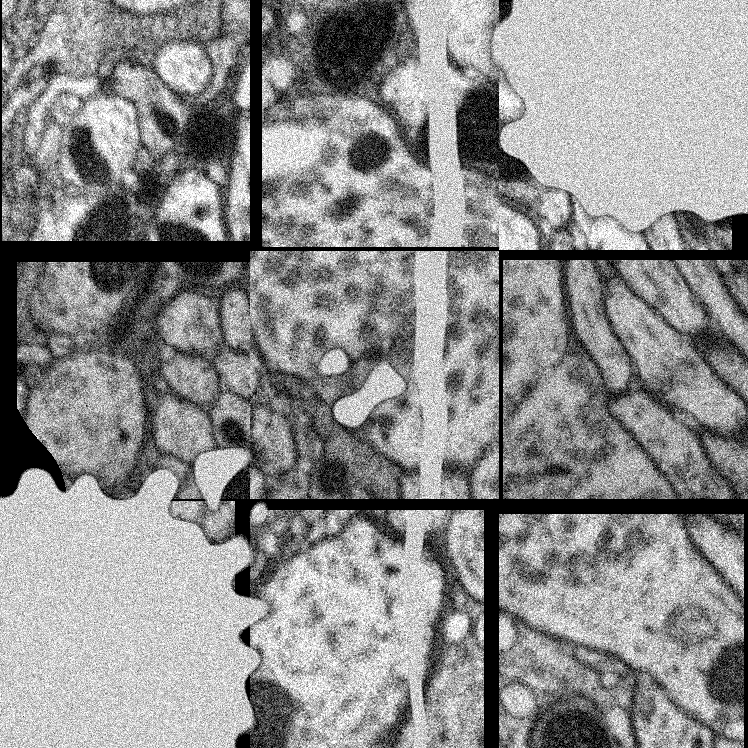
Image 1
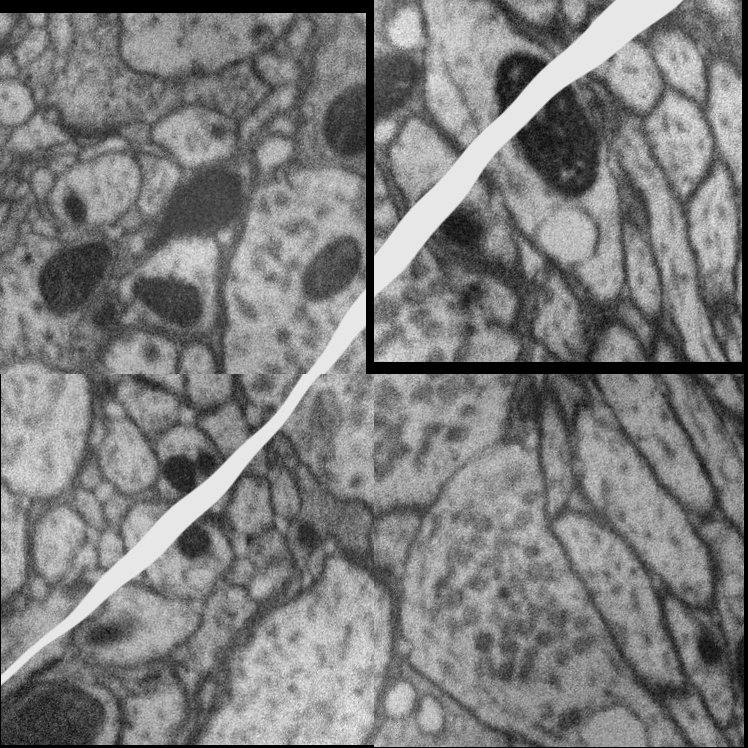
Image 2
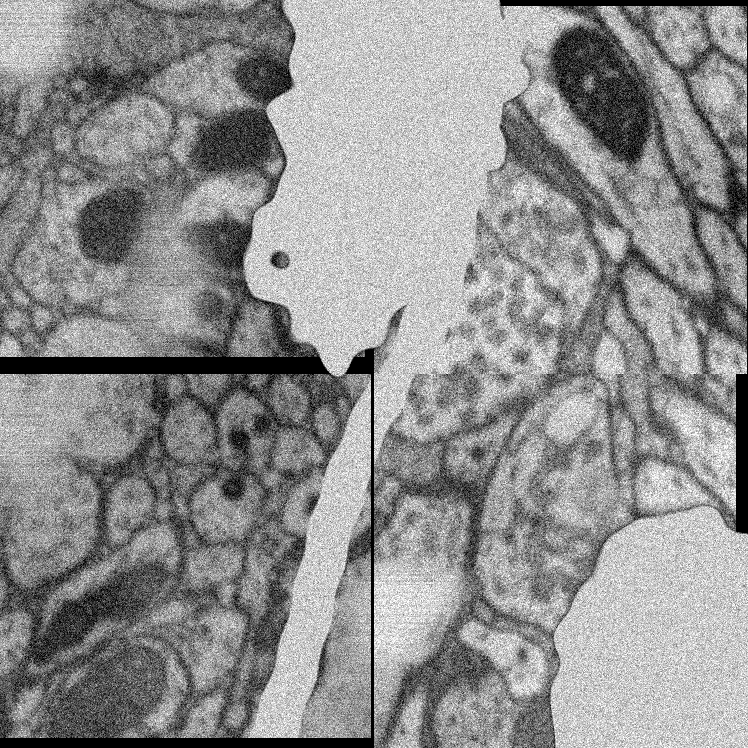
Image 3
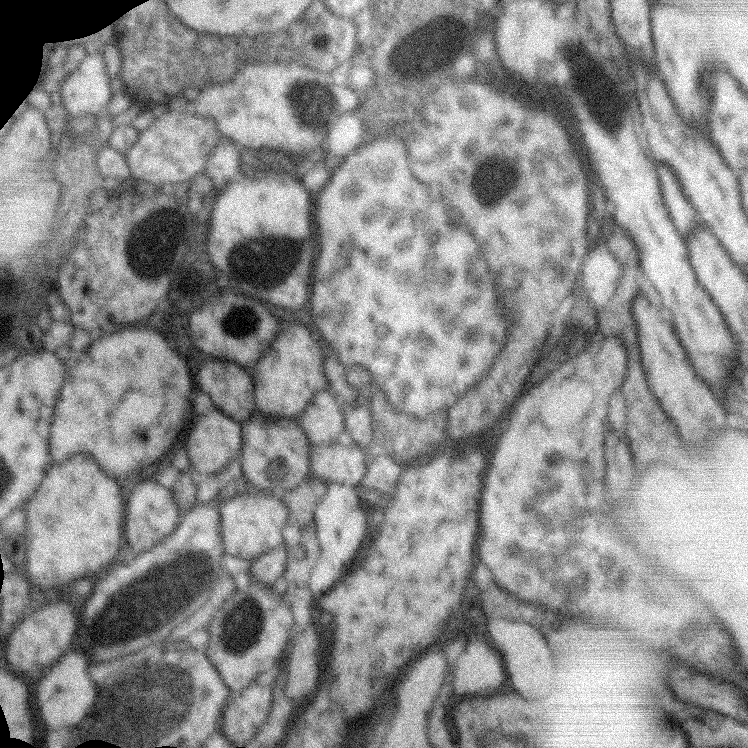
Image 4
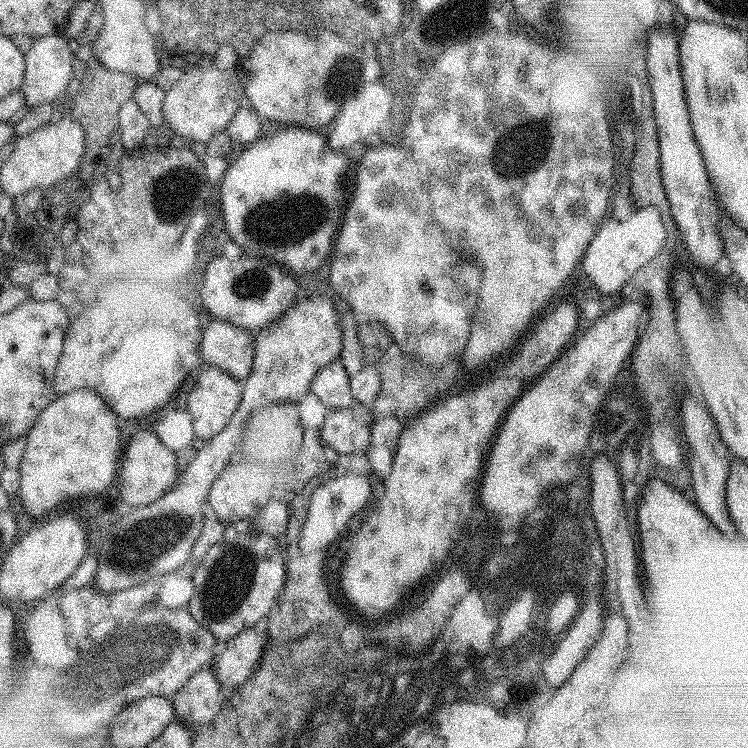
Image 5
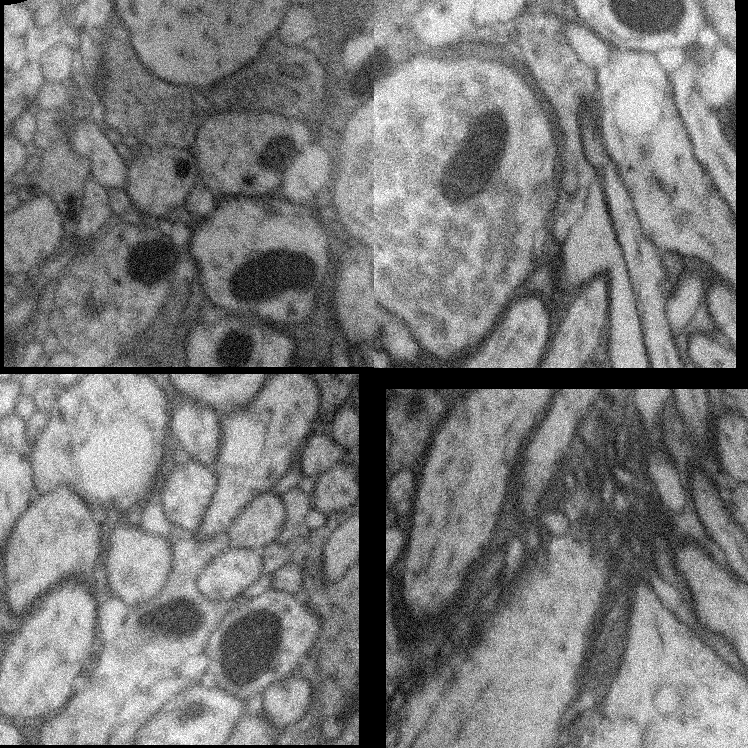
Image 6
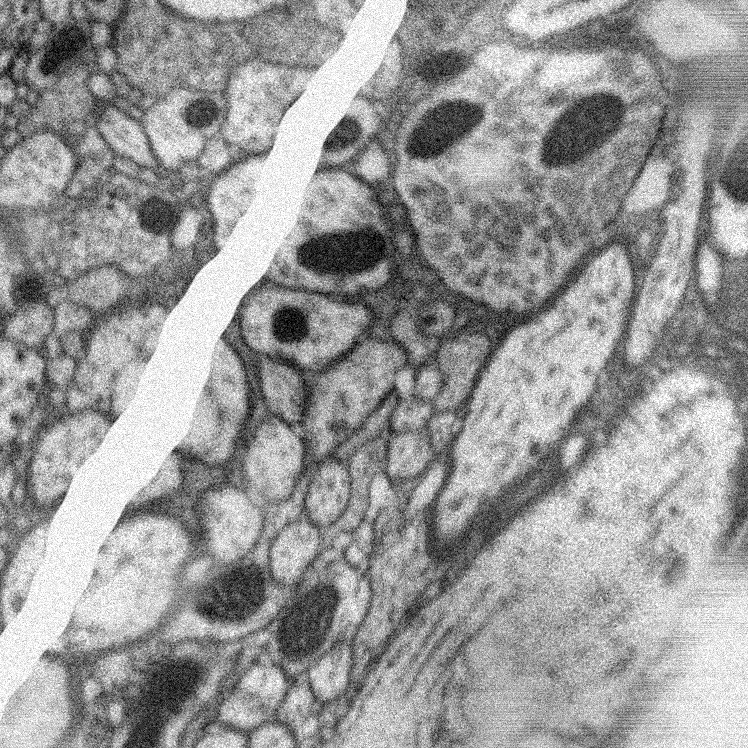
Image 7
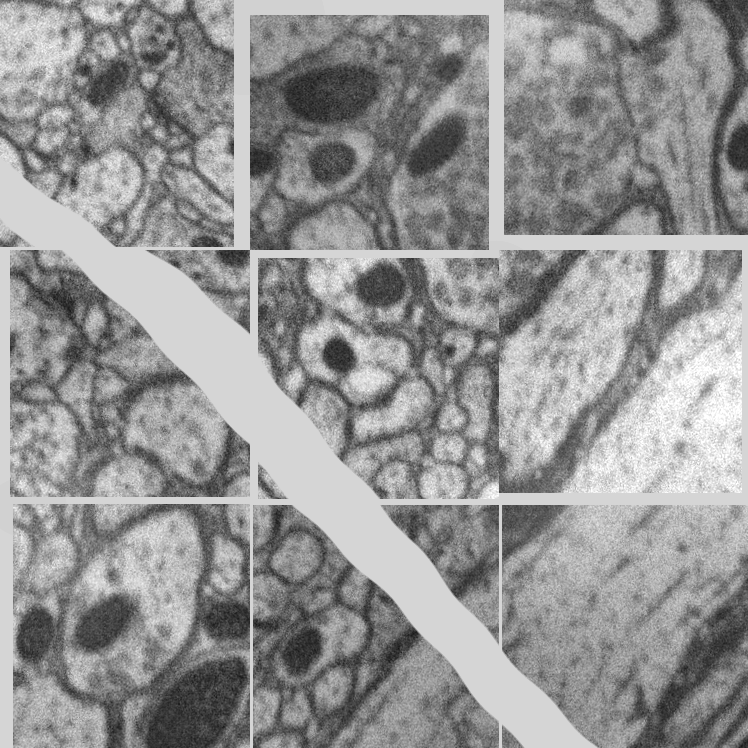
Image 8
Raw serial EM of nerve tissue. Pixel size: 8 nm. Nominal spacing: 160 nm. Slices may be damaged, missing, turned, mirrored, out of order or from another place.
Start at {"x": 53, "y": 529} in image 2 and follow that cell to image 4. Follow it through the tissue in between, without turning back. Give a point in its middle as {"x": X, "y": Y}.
{"x": 152, "y": 514}

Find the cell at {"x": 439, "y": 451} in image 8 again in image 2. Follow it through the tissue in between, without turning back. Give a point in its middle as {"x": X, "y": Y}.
{"x": 227, "y": 427}

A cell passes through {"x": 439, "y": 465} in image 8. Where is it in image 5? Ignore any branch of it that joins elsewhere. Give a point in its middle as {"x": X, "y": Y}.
{"x": 347, "y": 432}

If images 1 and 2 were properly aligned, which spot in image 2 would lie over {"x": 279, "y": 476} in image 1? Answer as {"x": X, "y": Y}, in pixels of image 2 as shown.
{"x": 244, "y": 542}

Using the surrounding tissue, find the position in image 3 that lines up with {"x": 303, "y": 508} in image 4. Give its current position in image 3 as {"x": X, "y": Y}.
{"x": 281, "y": 492}

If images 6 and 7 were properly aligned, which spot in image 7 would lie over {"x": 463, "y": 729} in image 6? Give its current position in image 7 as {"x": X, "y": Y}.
{"x": 450, "y": 706}

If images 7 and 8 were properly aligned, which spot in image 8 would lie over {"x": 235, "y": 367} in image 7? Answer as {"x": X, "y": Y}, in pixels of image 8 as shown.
{"x": 214, "y": 423}

